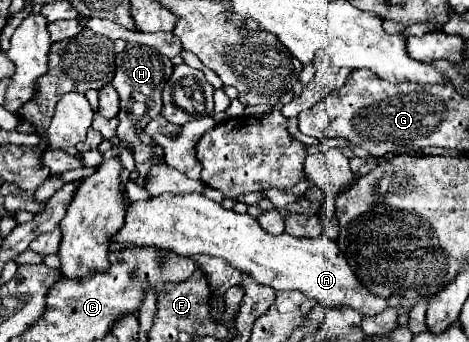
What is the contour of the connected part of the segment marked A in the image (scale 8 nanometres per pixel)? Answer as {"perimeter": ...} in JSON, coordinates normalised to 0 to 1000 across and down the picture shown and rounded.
{"perimeter":[[[433,567],[335,573],[313,591],[284,591],[271,608],[267,661],[241,702],[288,719],[330,719],[365,731],[377,749],[467,749],[480,754],[493,778],[544,813],[548,830],[578,836],[582,848],[633,848],[693,901],[744,895],[774,924],[800,924],[829,895],[821,871],[787,854],[761,819],[719,708],[701,702],[689,684],[676,696],[569,684],[531,626],[480,614],[471,596],[437,579]]]}

